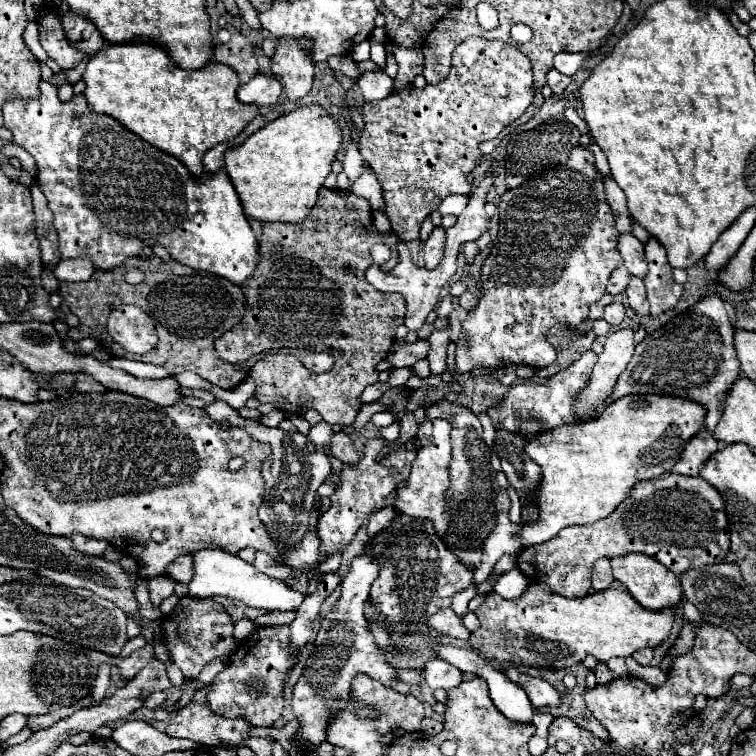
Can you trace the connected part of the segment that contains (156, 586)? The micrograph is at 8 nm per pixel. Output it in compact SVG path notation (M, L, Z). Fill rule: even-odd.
M165 575L149 579L148 587L151 602L155 606L159 606L166 597L170 597L174 593L175 585L176 583L172 583L172 579Z

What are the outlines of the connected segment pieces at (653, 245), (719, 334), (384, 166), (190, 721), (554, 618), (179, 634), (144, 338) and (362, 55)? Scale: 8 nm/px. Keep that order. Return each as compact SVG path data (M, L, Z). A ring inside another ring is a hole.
M650 239L646 243L646 261L648 261L648 279L644 279L648 301L650 301L650 313L652 317L658 317L660 313L676 307L682 285L674 283L672 279L672 267L666 261L666 251L656 243L656 239Z
M708 287L708 297L698 301L686 313L674 317L662 329L650 333L634 351L632 361L620 375L614 395L608 403L624 395L674 395L698 401L706 407L706 429L712 433L724 411L724 399L734 381L742 375L734 347L734 325L720 297L714 295L714 287Z
M470 37L464 39L452 53L450 73L440 85L426 85L422 89L408 85L404 91L392 93L382 101L366 103L360 153L382 185L386 217L392 223L392 231L402 241L418 239L422 221L438 209L444 197L454 193L468 195L472 185L466 175L480 163L478 145L486 139L494 139L508 123L518 119L532 105L532 101L534 87L528 57L504 41Z
M208 687L196 691L196 695L192 697L190 705L186 705L184 709L174 713L174 719L170 721L170 725L166 727L166 733L170 737L188 737L192 741L198 741L200 745L206 747L216 747L216 745L242 745L250 735L248 729L252 725L248 725L244 719L224 719L220 715L214 715L206 703L206 691Z
M530 583L528 591L524 591L518 599L500 599L500 595L486 595L486 601L476 611L480 619L480 629L470 635L470 645L480 651L482 657L490 661L510 661L518 667L530 667L530 665L550 665L550 667L572 667L580 663L586 655L594 655L600 661L608 661L610 657L628 657L638 649L644 647L660 647L664 639L670 635L670 629L674 625L674 607L666 607L660 611L650 611L642 607L628 591L624 589L606 589L598 591L586 597L568 599L558 593L552 593L552 589L546 583Z
M182 597L174 613L164 617L160 625L164 627L164 639L168 639L168 647L172 647L174 663L180 667L186 679L198 677L202 667L212 659L228 657L232 655L232 651L236 651L236 641L232 637L232 619L214 599Z
M134 305L114 309L107 321L107 331L130 353L148 353L158 343L152 319Z
M369 40L362 41L362 43L356 43L350 51L350 59L360 63L360 61L366 61L370 58L370 42Z

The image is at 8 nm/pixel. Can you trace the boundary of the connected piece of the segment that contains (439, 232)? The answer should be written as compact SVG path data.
M436 227L432 231L432 235L430 235L430 239L424 243L424 267L426 269L436 269L438 263L442 261L444 241L446 241L444 229L442 227Z

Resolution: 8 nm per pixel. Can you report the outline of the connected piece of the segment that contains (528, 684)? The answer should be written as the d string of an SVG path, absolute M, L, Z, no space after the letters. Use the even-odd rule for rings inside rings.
M518 667L506 669L506 675L508 675L508 679L512 679L516 685L520 685L526 691L526 695L530 697L530 703L534 707L538 707L538 709L542 709L542 707L560 707L560 703L562 703L560 693L548 681L544 681L542 677L526 675Z

